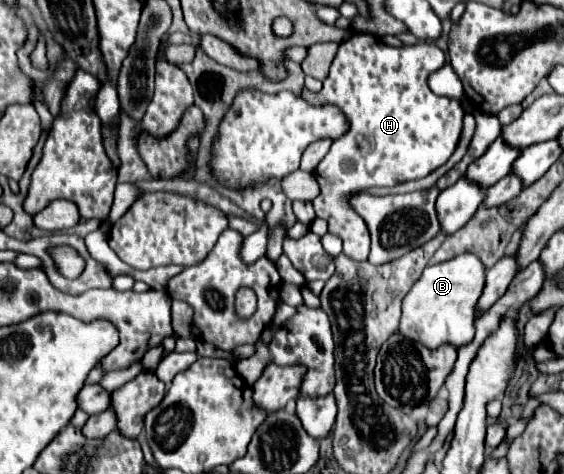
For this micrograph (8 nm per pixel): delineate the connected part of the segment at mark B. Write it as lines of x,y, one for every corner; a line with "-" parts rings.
463,254
449,262
427,266
409,294
403,298
403,314
399,334
419,342
427,348
451,344
455,348
467,346
473,340
473,308
485,284
485,268
475,254

